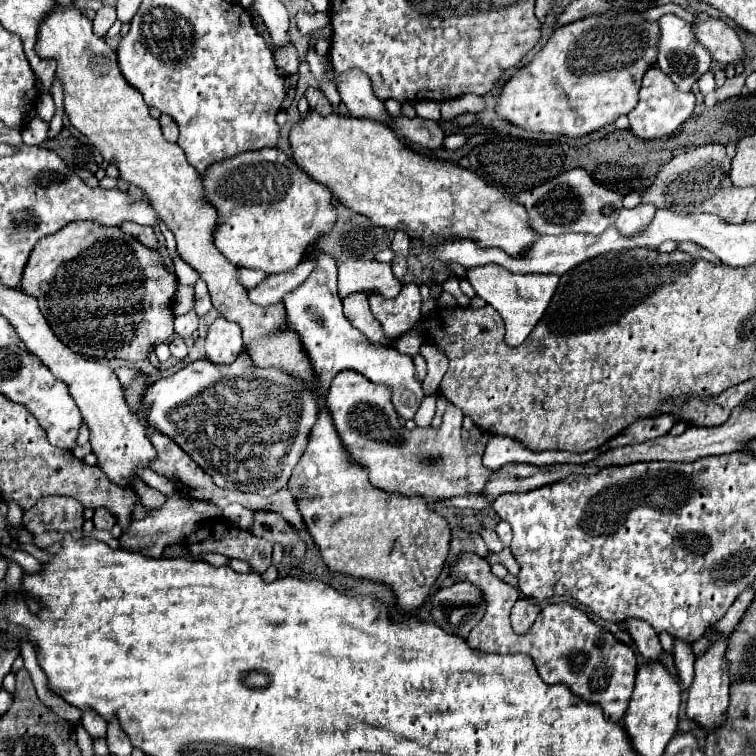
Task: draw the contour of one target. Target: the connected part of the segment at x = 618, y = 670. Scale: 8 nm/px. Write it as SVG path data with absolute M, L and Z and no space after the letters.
M460 553L450 565L450 577L458 583L466 581L468 577L478 577L476 585L482 591L486 613L466 639L472 649L500 655L530 655L546 683L568 685L572 693L580 695L588 703L598 703L610 721L620 721L624 717L636 677L636 655L630 645L618 641L610 631L596 625L584 611L572 607L570 603L548 603L540 611L536 625L526 635L516 635L510 627L510 609L514 605L512 597L516 589L496 579L490 571L490 565L476 553Z

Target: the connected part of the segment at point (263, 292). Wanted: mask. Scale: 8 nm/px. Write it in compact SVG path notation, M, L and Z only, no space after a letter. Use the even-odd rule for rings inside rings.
M308 257L292 271L268 275L256 289L248 291L248 295L250 295L250 299L256 305L276 305L276 303L282 303L284 295L296 291L296 287L300 287L310 277L312 269L316 269L316 259Z

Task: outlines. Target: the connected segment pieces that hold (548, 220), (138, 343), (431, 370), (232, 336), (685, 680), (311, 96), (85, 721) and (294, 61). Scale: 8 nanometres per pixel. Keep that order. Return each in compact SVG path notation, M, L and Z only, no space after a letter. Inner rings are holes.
M576 167L570 169L544 185L538 185L530 191L524 191L516 195L516 201L522 203L528 211L530 217L530 227L536 233L546 233L546 235L562 235L562 233L590 233L590 235L600 235L602 229L608 225L614 225L620 209L622 209L622 197L614 191L604 189L602 185L596 185L592 177Z
M78 221L72 225L66 225L64 229L60 229L60 233L54 233L52 237L46 237L44 241L38 241L36 249L32 251L28 265L24 269L24 277L22 277L22 291L36 297L40 311L44 313L48 325L52 327L52 331L56 333L56 337L70 347L72 351L88 357L88 359L126 359L126 361L142 361L148 357L150 347L166 341L172 337L174 327L172 327L172 319L170 319L170 307L172 307L172 297L176 291L176 277L166 269L162 257L150 249L146 249L134 235L124 233L120 227L104 227L104 225L96 225L96 221Z
M426 341L422 343L420 347L420 353L426 357L426 363L428 363L428 373L422 381L422 387L424 387L424 393L426 395L436 395L438 393L438 385L448 369L448 357L438 349L438 345Z
M218 317L206 335L206 359L218 365L232 363L242 351L240 327L224 317Z
M674 637L674 647L672 647L672 657L674 657L674 665L678 669L682 687L688 689L694 677L694 653L692 653L692 645Z
M308 87L306 99L308 99L308 103L310 103L310 109L314 109L314 111L320 113L320 115L328 115L328 113L334 111L334 107L332 107L330 101L326 99L326 95L324 95L320 89L316 89L316 87Z
M92 709L82 711L82 725L92 737L104 737L106 735L106 721Z
M282 45L280 49L276 49L274 61L276 61L276 65L278 65L280 69L284 69L286 73L290 73L290 75L298 73L300 61L298 61L298 53L296 53L296 47L294 47L294 45Z

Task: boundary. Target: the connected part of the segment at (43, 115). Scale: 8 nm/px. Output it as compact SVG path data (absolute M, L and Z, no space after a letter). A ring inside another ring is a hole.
M44 93L40 95L40 101L38 101L38 107L36 107L36 115L44 121L50 121L52 115L54 115L54 103L52 103L52 95L50 93Z

